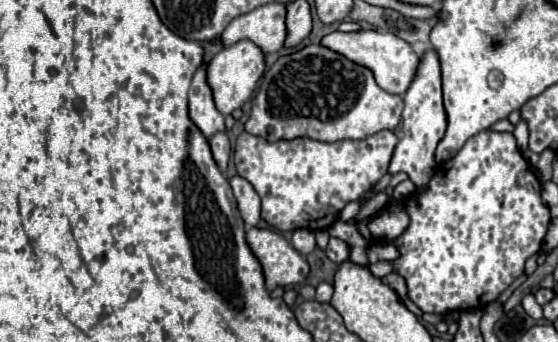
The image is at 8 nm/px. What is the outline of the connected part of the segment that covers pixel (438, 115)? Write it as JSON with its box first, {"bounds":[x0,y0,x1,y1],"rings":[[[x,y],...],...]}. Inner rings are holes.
{"bounds":[388,50,446,188],"rings":[[[434,50],[426,52],[422,56],[422,62],[418,66],[416,78],[410,84],[410,88],[404,94],[404,112],[402,112],[402,138],[398,140],[388,172],[398,174],[406,172],[410,180],[418,186],[424,188],[428,180],[434,174],[436,160],[434,160],[434,150],[438,142],[442,140],[442,134],[446,134],[446,110],[442,104],[442,82],[440,82],[440,62]]]}

